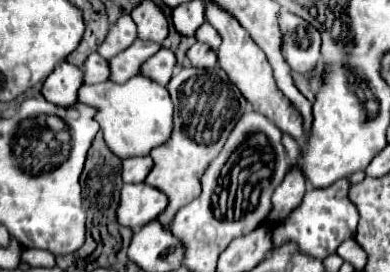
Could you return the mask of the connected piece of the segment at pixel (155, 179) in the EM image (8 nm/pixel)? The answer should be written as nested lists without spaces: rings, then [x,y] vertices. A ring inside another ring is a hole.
[[[183,67],[179,73],[175,73],[167,85],[169,89],[169,95],[173,99],[173,105],[175,105],[175,113],[173,113],[173,133],[169,137],[167,143],[159,145],[159,147],[153,147],[151,149],[151,159],[155,161],[155,167],[151,169],[151,173],[147,175],[145,183],[163,191],[169,199],[165,211],[157,217],[157,221],[163,225],[163,227],[169,227],[171,219],[175,217],[175,213],[185,207],[187,203],[191,203],[195,197],[199,197],[199,191],[201,191],[201,175],[207,167],[207,163],[211,163],[211,159],[215,159],[215,155],[219,155],[223,143],[227,141],[227,135],[231,133],[231,129],[235,127],[235,123],[239,121],[239,115],[243,115],[245,111],[245,99],[241,95],[241,91],[227,83],[227,77],[225,73],[215,67],[215,69],[195,69],[195,67]]]

